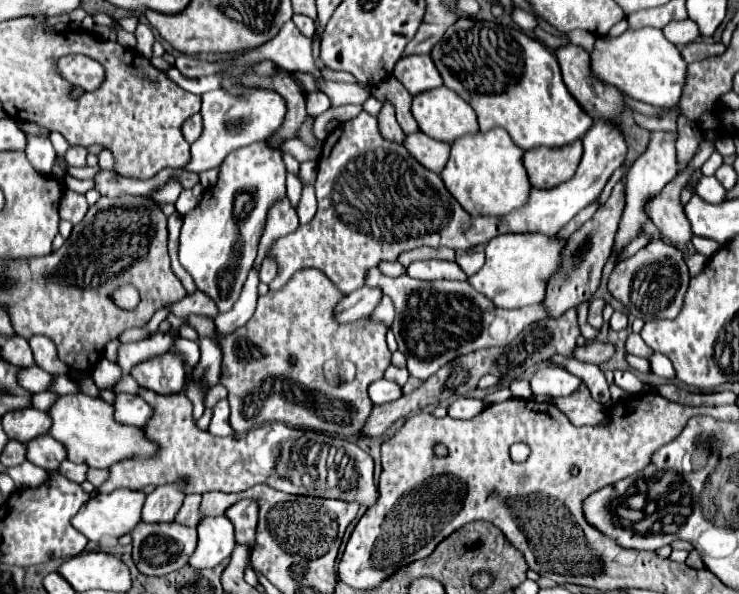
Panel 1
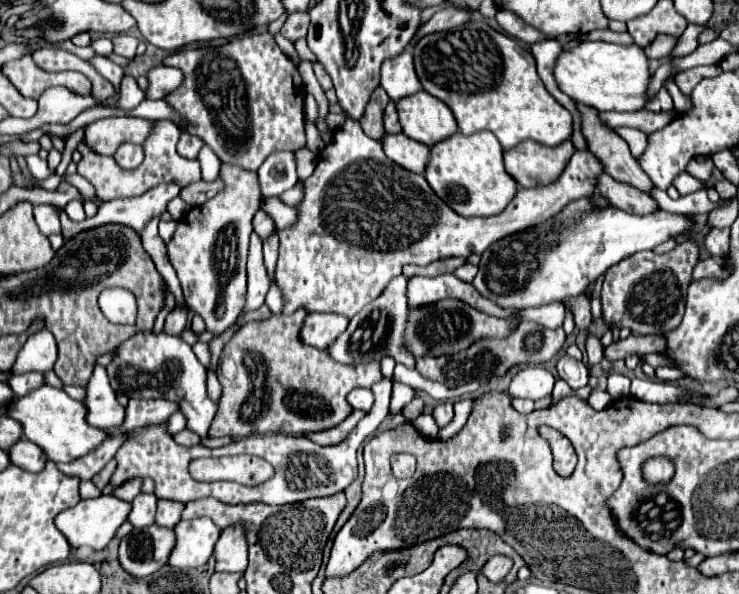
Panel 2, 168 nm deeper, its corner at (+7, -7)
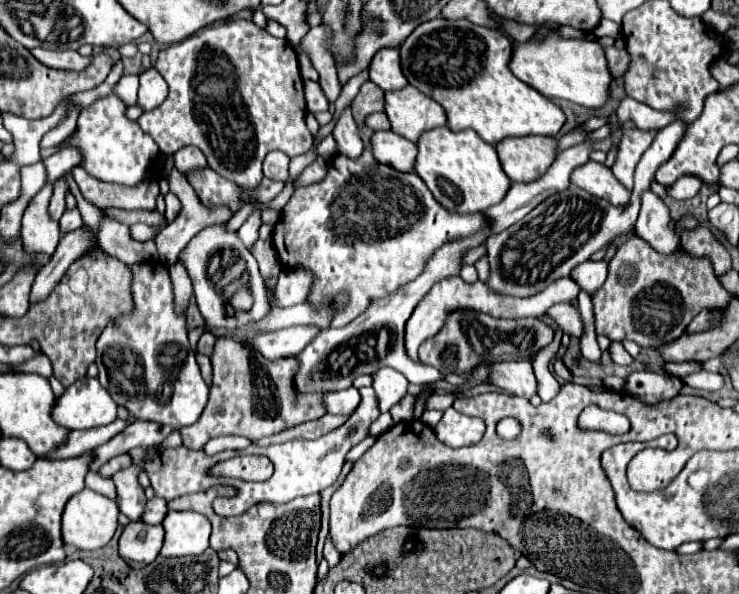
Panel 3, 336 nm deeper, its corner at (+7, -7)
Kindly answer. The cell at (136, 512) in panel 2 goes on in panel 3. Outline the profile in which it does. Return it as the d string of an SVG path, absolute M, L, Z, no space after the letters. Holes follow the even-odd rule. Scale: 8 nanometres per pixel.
M130 466L112 476L112 480L118 488L118 508L132 522L140 520L140 516L144 514L144 504L148 502L142 486L138 484L138 474L140 474L140 468Z

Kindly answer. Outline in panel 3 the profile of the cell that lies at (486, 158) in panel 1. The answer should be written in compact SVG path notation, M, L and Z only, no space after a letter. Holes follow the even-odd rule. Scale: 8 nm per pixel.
M448 126L428 130L418 140L416 174L426 182L432 196L450 212L474 214L498 204L510 188L510 178L498 162L496 148L472 130L452 132Z

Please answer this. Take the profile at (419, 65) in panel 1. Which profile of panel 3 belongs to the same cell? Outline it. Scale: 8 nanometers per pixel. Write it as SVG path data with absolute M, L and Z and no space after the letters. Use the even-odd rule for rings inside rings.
M378 50L370 64L370 80L378 84L384 92L402 90L408 80L404 80L404 72L400 68L400 52L398 50Z

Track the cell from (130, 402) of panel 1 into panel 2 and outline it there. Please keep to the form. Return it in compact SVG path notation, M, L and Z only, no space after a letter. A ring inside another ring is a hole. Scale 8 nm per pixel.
M96 366L86 384L86 422L94 428L112 428L124 420L124 408L112 392L104 366Z

